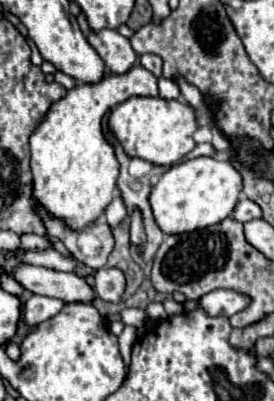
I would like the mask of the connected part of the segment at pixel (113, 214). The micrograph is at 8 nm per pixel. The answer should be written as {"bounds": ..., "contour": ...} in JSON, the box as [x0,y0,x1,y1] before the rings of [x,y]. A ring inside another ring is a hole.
{"bounds":[106,198,124,228],"contour":[[[114,198],[112,204],[106,208],[106,222],[116,228],[124,220],[124,204],[120,198]]]}

